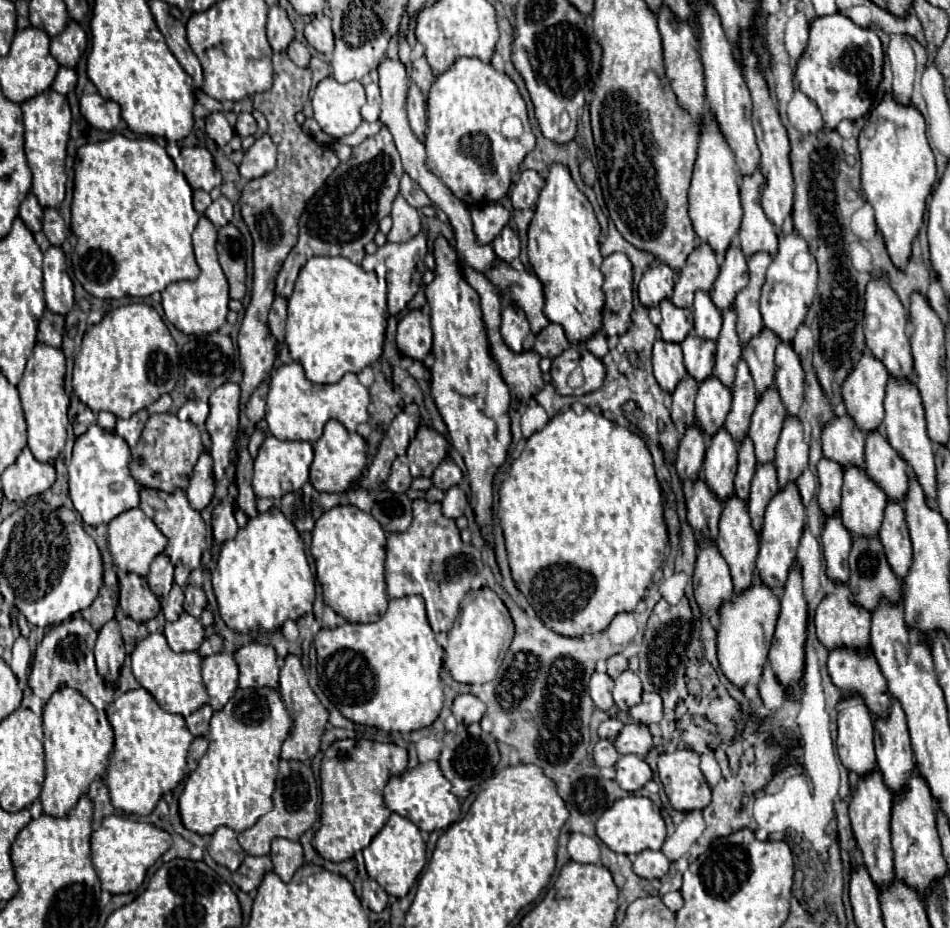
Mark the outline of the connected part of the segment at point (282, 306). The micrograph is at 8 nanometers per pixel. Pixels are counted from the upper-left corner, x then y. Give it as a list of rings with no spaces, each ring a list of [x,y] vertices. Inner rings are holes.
[[[276,297],[268,315],[268,327],[278,341],[278,353],[284,347],[284,323],[286,323],[286,299]]]

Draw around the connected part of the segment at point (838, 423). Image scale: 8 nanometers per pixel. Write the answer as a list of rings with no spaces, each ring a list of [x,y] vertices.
[[[848,415],[834,417],[822,431],[824,457],[838,463],[840,467],[862,467],[864,465],[864,441],[866,435],[852,425]]]

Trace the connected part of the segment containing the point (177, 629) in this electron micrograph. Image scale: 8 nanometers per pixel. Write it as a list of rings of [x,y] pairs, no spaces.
[[[182,613],[178,621],[166,623],[164,635],[174,651],[198,651],[204,641],[204,627],[198,617]]]

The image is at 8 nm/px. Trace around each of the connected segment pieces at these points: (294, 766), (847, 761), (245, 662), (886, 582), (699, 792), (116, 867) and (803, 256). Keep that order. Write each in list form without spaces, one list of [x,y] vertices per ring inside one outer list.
[[[280,759],[278,765],[278,779],[276,779],[276,791],[272,795],[274,809],[260,817],[250,829],[244,829],[238,833],[238,843],[248,855],[268,855],[270,843],[274,837],[286,837],[292,841],[298,841],[304,831],[308,831],[316,821],[318,811],[318,783],[310,769],[310,763],[306,761],[284,761]]]
[[[858,695],[844,697],[836,709],[838,709],[838,737],[836,737],[838,757],[850,773],[866,777],[876,769],[872,717]]]
[[[252,641],[234,653],[240,669],[240,687],[278,687],[278,663],[272,645]]]
[[[856,537],[852,539],[852,551],[850,551],[850,581],[848,587],[854,595],[854,603],[864,607],[866,611],[874,611],[880,603],[880,599],[888,599],[890,603],[898,603],[902,597],[900,591],[900,583],[898,577],[892,573],[886,555],[884,555],[884,547],[880,545],[878,537],[874,539],[866,539],[866,537]]]
[[[676,749],[658,757],[664,791],[676,811],[704,809],[710,803],[710,785],[700,771],[700,755],[692,749]]]
[[[108,815],[102,819],[100,829],[92,833],[90,843],[92,843],[92,863],[102,881],[102,889],[112,895],[118,895],[136,891],[142,885],[148,867],[152,867],[156,859],[170,849],[172,837],[150,823],[132,821],[120,815]]]
[[[792,231],[790,235],[780,233],[778,235],[778,253],[768,267],[766,283],[762,285],[760,313],[762,313],[764,325],[768,329],[772,329],[778,335],[778,339],[792,341],[796,329],[802,325],[802,321],[808,313],[808,307],[812,305],[816,287],[818,287],[816,259],[808,251],[806,239],[800,237],[796,231]]]

